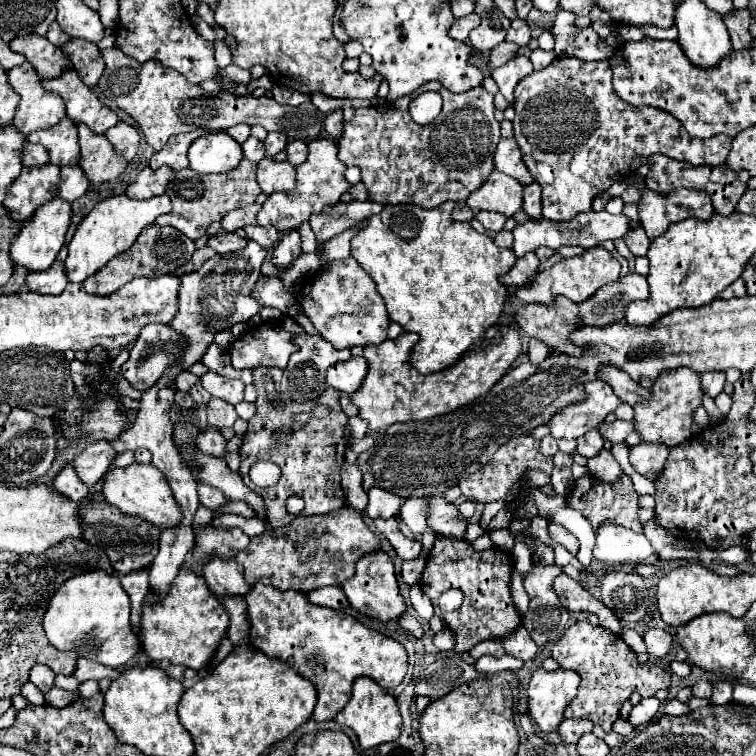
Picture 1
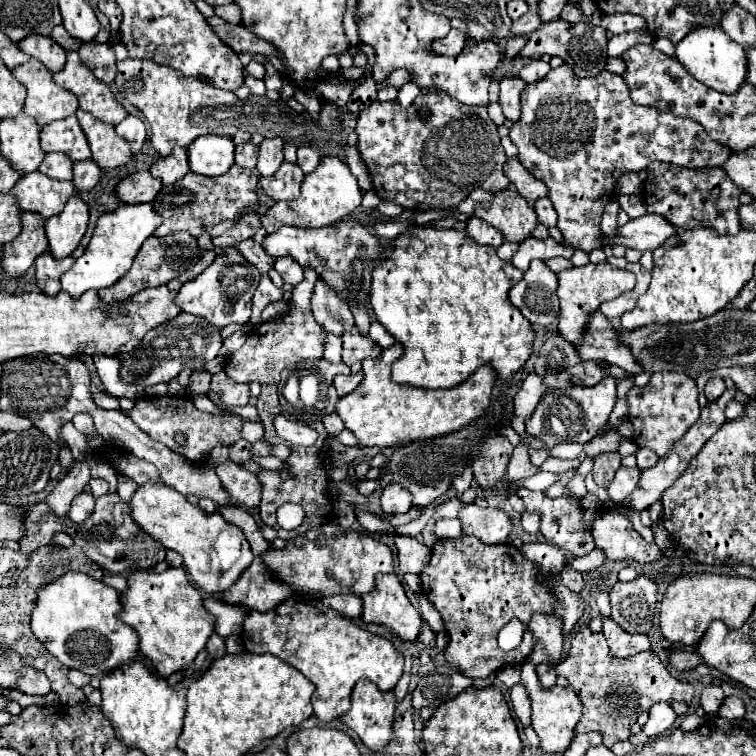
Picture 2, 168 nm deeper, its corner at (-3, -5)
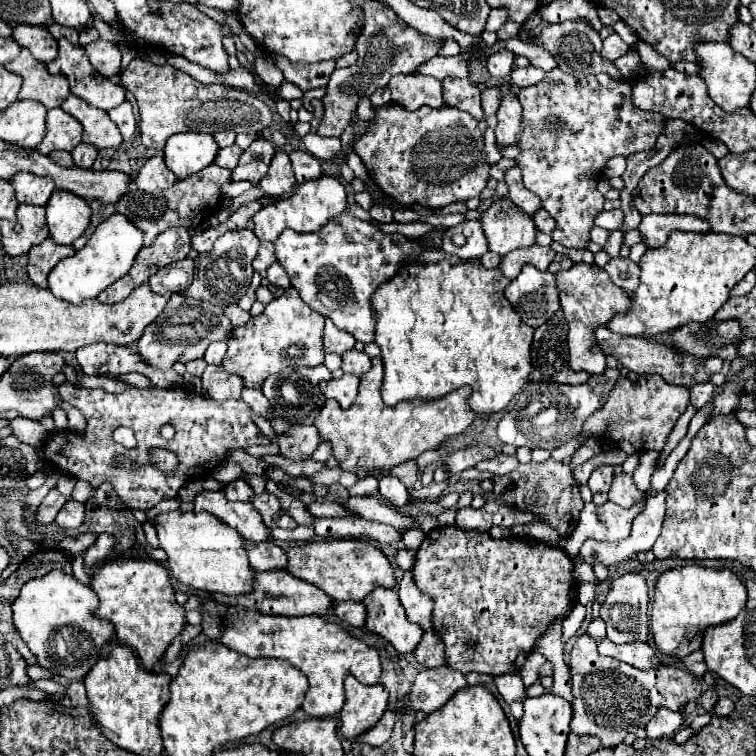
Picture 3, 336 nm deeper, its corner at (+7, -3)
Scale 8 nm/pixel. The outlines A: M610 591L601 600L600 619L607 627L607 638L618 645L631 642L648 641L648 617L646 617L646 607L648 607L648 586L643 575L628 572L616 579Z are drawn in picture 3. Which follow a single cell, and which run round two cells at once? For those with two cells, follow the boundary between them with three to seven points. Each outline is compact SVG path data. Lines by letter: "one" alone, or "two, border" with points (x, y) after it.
A: one

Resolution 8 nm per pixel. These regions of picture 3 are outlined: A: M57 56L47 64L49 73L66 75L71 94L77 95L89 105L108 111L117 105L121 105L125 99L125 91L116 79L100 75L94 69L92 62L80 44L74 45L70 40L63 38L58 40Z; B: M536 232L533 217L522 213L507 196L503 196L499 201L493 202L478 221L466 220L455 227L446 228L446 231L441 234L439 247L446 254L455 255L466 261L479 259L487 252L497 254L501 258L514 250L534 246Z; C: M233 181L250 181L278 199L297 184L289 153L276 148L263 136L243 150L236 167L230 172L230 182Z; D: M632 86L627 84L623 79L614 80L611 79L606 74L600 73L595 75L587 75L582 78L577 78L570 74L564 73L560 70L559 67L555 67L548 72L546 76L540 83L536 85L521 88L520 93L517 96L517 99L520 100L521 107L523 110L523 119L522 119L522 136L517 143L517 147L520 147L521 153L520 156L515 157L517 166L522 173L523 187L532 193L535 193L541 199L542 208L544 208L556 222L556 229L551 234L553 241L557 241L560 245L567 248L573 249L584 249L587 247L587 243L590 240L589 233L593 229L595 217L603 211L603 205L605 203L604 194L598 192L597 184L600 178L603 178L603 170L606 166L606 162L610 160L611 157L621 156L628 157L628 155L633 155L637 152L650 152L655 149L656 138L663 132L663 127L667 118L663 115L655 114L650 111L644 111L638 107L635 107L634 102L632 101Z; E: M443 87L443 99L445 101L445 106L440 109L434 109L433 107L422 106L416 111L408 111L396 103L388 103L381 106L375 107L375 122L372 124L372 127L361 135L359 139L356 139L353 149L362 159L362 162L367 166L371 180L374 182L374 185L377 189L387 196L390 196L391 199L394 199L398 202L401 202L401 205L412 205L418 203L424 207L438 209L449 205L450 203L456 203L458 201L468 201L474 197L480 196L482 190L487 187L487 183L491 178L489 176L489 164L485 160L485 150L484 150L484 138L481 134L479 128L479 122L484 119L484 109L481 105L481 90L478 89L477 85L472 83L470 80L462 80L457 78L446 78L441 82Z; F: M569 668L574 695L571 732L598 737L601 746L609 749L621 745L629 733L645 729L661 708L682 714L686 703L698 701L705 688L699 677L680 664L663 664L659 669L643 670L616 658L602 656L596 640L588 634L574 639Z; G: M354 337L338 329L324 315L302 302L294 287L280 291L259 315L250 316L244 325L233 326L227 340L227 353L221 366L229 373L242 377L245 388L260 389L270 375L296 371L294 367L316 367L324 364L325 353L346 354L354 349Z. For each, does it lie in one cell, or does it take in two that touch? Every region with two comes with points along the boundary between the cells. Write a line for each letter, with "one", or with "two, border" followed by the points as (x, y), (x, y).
A: one
B: two, border (479, 220), (485, 236), (489, 251)
C: two, border (278, 149), (268, 167), (258, 185)
D: one
E: two, border (445, 106), (453, 106), (458, 110), (469, 113), (478, 122)
F: one
G: two, border (326, 318), (322, 329), (322, 347), (325, 352)

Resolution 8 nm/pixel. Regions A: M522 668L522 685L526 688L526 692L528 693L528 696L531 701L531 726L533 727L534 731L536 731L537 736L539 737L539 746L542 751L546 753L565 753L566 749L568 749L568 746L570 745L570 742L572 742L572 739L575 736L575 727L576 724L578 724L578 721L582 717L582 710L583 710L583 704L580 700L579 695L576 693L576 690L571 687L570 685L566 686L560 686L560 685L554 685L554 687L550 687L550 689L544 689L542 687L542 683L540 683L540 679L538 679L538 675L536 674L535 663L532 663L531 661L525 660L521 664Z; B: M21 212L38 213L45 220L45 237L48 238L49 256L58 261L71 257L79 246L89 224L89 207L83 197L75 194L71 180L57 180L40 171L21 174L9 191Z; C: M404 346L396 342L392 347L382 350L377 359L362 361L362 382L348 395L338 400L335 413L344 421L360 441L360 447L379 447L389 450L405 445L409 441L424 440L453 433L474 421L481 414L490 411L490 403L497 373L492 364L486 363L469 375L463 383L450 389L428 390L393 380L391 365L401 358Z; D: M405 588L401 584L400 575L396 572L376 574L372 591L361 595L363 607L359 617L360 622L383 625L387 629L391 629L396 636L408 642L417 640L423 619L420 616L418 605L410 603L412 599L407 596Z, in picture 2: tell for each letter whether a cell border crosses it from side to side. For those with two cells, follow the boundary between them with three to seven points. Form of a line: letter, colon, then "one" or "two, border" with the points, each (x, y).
A: one
B: two, border (74, 194), (57, 212), (45, 220)
C: one
D: one

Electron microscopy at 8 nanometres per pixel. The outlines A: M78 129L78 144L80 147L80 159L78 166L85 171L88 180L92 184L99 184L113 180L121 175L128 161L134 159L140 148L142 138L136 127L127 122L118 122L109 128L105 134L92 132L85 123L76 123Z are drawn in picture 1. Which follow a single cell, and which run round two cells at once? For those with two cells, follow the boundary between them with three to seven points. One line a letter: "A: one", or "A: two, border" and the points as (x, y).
A: two, border (105, 134), (105, 138), (116, 151), (128, 160)

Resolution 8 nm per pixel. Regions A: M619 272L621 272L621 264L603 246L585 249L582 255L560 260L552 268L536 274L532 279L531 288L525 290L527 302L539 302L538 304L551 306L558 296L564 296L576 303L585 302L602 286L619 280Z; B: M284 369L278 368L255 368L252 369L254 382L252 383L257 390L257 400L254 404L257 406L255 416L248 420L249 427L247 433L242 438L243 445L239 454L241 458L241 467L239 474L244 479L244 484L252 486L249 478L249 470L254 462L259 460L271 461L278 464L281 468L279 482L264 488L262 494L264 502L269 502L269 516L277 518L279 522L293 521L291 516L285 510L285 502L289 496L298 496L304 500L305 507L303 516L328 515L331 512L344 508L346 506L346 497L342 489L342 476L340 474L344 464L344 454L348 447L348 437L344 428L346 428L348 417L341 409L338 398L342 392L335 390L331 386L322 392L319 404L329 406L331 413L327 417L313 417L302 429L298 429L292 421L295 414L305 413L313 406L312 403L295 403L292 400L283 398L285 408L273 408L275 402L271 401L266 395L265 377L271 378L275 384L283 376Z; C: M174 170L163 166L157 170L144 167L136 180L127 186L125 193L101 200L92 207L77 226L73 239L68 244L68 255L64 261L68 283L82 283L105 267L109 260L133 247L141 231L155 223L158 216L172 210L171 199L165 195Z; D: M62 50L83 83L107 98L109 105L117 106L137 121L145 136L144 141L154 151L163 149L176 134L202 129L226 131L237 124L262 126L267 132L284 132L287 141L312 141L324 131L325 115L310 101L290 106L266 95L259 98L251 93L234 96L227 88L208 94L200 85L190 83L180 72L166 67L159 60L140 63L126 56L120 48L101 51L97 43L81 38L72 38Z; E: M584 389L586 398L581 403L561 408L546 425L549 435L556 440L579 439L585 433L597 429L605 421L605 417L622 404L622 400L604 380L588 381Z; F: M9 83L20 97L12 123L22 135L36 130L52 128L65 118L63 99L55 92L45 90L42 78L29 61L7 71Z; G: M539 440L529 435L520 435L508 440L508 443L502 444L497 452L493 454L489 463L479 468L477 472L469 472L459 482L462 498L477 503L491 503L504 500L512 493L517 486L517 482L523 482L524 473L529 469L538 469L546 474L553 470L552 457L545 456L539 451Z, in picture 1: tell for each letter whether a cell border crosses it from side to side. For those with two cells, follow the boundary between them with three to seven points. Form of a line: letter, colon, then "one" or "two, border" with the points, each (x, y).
A: one
B: one
C: two, border (123, 193), (134, 198), (148, 198), (164, 194)
D: two, border (102, 51), (101, 58), (105, 66), (95, 87)
E: one
F: one
G: one

